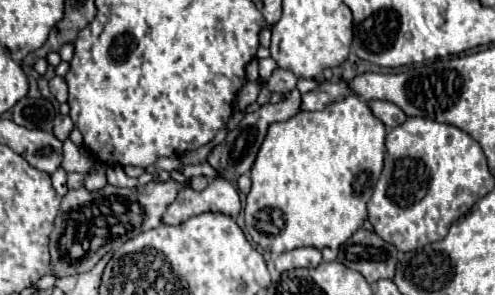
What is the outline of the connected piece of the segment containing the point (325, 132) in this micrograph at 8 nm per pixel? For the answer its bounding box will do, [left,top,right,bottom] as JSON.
[245,95,385,253]

